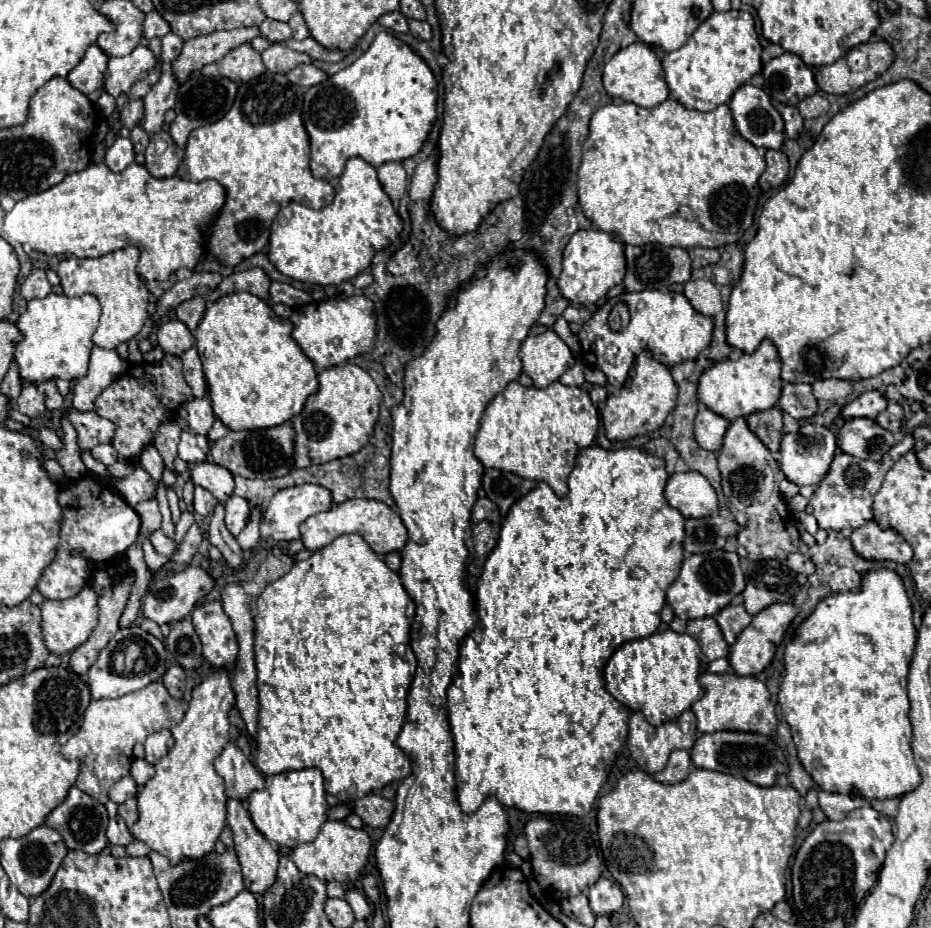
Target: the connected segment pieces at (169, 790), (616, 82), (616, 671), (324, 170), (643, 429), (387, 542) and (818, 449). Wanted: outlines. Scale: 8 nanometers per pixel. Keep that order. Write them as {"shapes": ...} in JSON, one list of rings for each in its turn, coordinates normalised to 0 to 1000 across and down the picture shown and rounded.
{"shapes":[[[[232,722],[217,737],[213,737],[206,746],[206,754],[202,759],[202,767],[193,780],[185,784],[185,793],[189,797],[187,806],[172,817],[168,823],[168,834],[157,843],[153,853],[148,856],[148,884],[140,892],[142,901],[161,912],[161,916],[172,918],[183,927],[185,933],[195,927],[213,927],[226,918],[236,903],[236,897],[243,890],[243,856],[241,841],[230,830],[230,819],[236,815],[241,804],[245,802],[245,767],[251,761],[251,746],[247,741],[247,731],[243,722]]],[[[681,45],[675,52],[664,54],[657,60],[657,65],[651,67],[651,71],[647,75],[647,88],[649,88],[649,97],[655,106],[666,106],[666,108],[679,110],[687,116],[702,116],[718,106],[718,93],[713,88],[711,69],[705,63],[705,56],[690,45]]],[[[713,679],[713,681],[702,681],[696,688],[690,690],[679,690],[679,692],[670,692],[653,711],[651,720],[649,720],[649,735],[651,735],[651,744],[670,761],[675,761],[677,765],[687,765],[694,776],[700,782],[709,782],[718,776],[726,776],[735,765],[739,765],[752,750],[754,750],[754,741],[750,737],[750,728],[752,726],[752,696],[750,692],[741,685],[741,683],[728,683],[724,679]]],[[[408,34],[397,52],[374,73],[361,78],[346,91],[331,95],[324,112],[324,129],[333,149],[333,183],[337,192],[359,194],[367,188],[369,177],[378,168],[391,170],[400,179],[412,175],[432,175],[451,164],[466,129],[468,129],[468,86],[460,69],[432,43],[419,34]]],[[[690,379],[683,386],[683,392],[677,401],[677,407],[670,412],[664,425],[655,425],[651,438],[647,442],[647,457],[651,463],[651,472],[655,476],[672,476],[690,468],[698,468],[707,463],[715,448],[726,438],[728,418],[720,405],[720,397],[705,390],[696,379]]],[[[374,539],[365,545],[357,545],[352,552],[333,556],[322,567],[322,575],[324,575],[322,580],[329,593],[344,593],[352,588],[365,575],[374,575],[374,573],[387,575],[406,599],[415,599],[417,595],[432,593],[438,580],[430,556],[421,547],[417,547],[412,541],[406,541],[406,539]]],[[[864,457],[855,468],[844,468],[840,472],[838,506],[855,524],[879,522],[889,509],[889,502],[896,494],[896,485],[898,485],[898,470],[894,468],[894,463],[889,463],[885,459],[879,459],[879,457]]]]}

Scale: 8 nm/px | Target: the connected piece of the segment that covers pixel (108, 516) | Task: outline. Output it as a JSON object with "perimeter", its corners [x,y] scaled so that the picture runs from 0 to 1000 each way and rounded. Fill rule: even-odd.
{"perimeter":[[[86,515],[73,522],[75,526],[64,526],[62,539],[69,552],[64,560],[64,586],[60,591],[58,603],[47,612],[39,636],[54,647],[79,644],[90,631],[95,631],[97,621],[103,614],[112,614],[118,603],[133,597],[150,575],[150,556],[140,547],[133,537],[112,522],[101,522],[97,515]]]}

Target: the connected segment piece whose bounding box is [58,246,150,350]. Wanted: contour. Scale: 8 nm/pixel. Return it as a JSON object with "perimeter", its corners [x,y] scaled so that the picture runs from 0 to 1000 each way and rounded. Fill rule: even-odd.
{"perimeter":[[[137,265],[107,278],[90,278],[90,280],[73,278],[67,280],[62,287],[64,306],[71,319],[99,317],[107,323],[110,341],[107,341],[107,351],[99,362],[99,369],[112,377],[122,377],[127,371],[142,366],[159,345],[157,330],[159,330],[161,315],[146,295],[148,276],[150,276],[148,267]]]}

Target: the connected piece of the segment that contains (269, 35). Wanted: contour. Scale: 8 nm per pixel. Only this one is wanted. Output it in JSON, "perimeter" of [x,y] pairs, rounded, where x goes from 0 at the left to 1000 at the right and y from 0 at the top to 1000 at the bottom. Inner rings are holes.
{"perimeter":[[[286,19],[286,22],[279,26],[279,34],[281,34],[281,39],[284,39],[286,43],[290,43],[292,47],[294,47],[294,45],[301,45],[301,43],[307,43],[307,41],[314,39],[314,32],[311,32],[309,26],[296,24],[296,22],[290,22],[290,19]]]}

